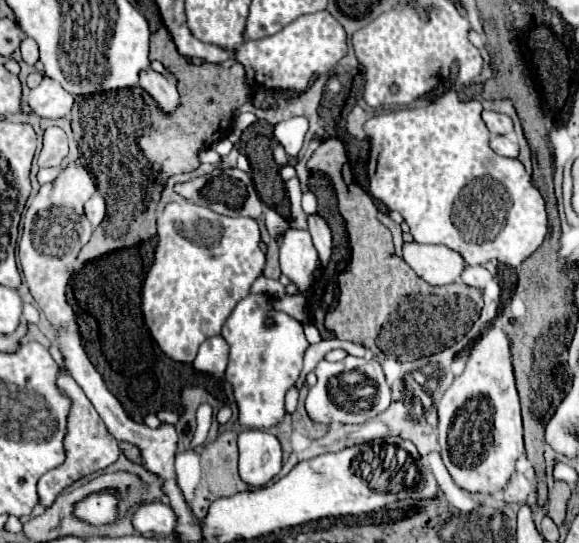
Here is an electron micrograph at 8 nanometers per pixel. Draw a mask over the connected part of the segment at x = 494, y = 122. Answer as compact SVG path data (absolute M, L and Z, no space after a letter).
M483 112L483 118L485 118L485 124L489 126L489 130L493 134L509 134L513 132L513 120L507 116L507 114L499 114L499 112Z

